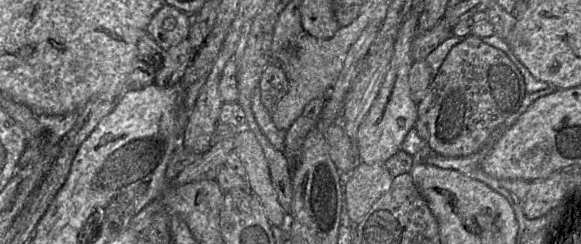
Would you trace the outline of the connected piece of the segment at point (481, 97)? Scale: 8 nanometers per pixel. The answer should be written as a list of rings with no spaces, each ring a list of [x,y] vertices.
[[[473,34],[452,47],[437,74],[431,81],[424,98],[418,103],[418,115],[429,129],[427,144],[431,149],[443,156],[462,157],[479,151],[490,135],[521,106],[527,94],[524,78],[501,50],[483,42]]]

